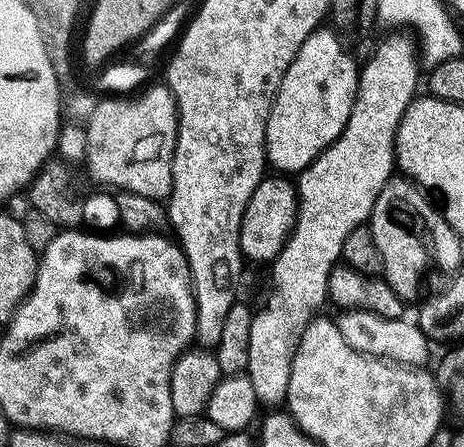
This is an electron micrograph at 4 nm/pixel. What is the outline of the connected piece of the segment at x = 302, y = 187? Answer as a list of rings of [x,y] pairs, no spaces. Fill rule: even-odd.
[[[391,31],[389,35],[376,47],[371,53],[371,58],[367,61],[367,66],[364,64],[359,71],[359,86],[357,87],[357,95],[353,103],[353,111],[349,115],[349,123],[345,123],[345,131],[341,131],[339,138],[333,142],[324,153],[317,155],[317,159],[313,159],[311,165],[304,167],[302,173],[297,177],[297,188],[299,190],[299,210],[295,216],[295,225],[291,228],[291,233],[287,237],[285,247],[275,256],[275,260],[270,262],[269,269],[271,269],[271,290],[267,293],[267,298],[263,301],[263,306],[260,309],[254,310],[254,317],[252,319],[252,330],[249,336],[249,359],[248,365],[245,370],[245,375],[253,383],[253,391],[257,394],[260,406],[263,407],[279,407],[286,402],[287,388],[289,387],[289,371],[293,363],[293,355],[295,354],[295,345],[299,341],[300,335],[307,324],[320,312],[319,309],[328,300],[327,284],[329,283],[329,275],[340,264],[343,248],[345,247],[345,239],[350,235],[354,229],[367,225],[371,219],[371,212],[373,211],[373,203],[377,203],[377,195],[381,195],[381,187],[385,187],[385,183],[391,180],[393,174],[396,172],[397,166],[395,164],[395,136],[397,135],[397,127],[401,123],[401,119],[405,115],[405,111],[410,107],[412,101],[417,96],[417,90],[421,85],[421,72],[420,54],[417,52],[417,41],[414,36],[408,35],[403,31]]]

